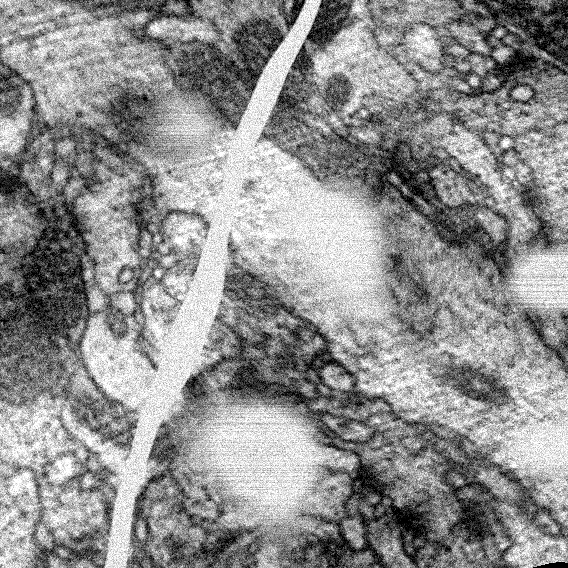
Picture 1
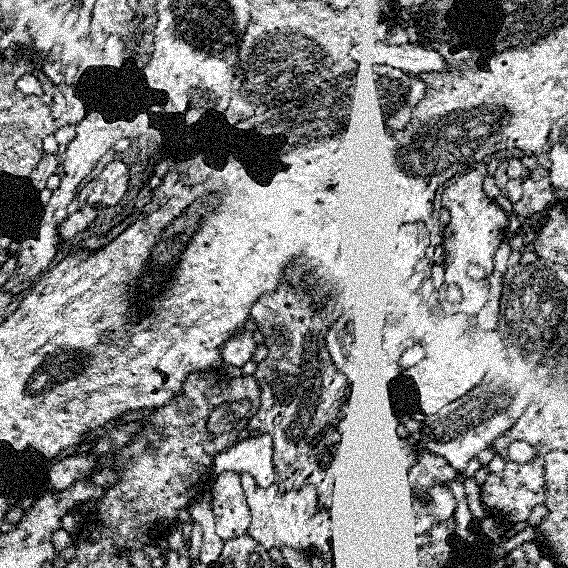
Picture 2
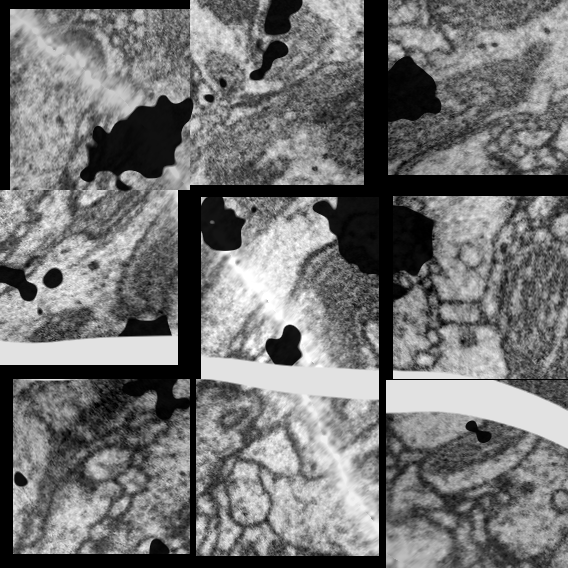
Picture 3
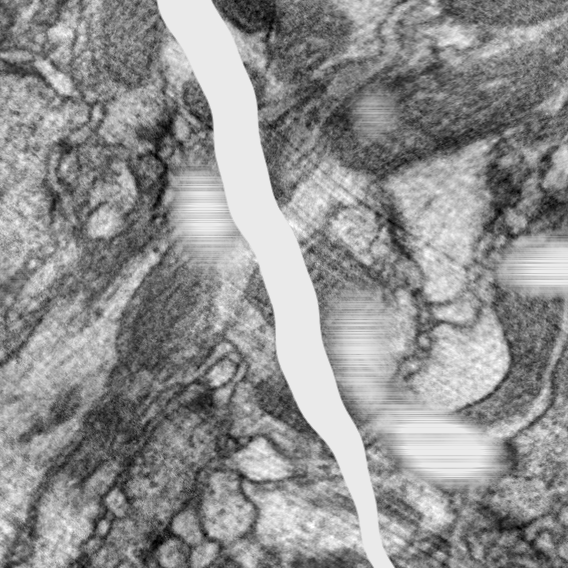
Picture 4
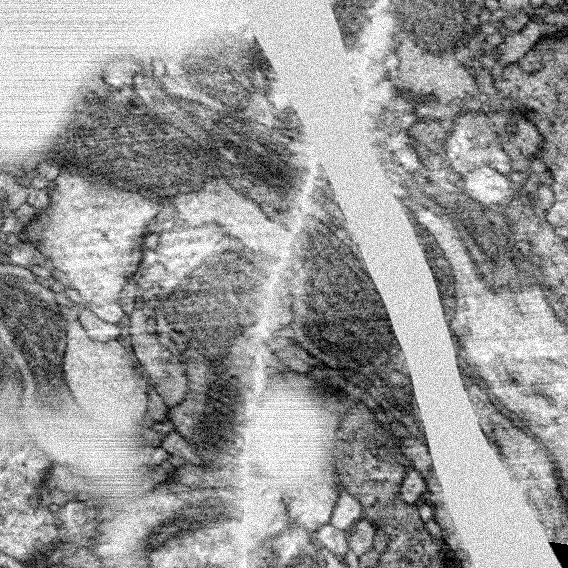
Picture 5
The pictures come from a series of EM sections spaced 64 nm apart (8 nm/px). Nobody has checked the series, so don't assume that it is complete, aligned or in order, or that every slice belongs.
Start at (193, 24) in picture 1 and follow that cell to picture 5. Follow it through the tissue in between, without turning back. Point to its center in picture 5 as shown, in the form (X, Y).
(122, 70)

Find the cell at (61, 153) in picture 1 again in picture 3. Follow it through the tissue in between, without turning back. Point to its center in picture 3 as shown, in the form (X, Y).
(536, 138)

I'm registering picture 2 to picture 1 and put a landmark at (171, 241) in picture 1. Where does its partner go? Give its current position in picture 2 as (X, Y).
(417, 256)

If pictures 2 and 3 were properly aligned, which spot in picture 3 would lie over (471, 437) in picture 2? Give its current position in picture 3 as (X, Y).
(472, 474)

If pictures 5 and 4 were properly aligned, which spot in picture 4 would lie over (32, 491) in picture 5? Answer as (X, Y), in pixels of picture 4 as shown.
(522, 461)

